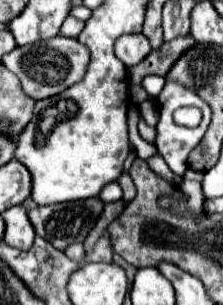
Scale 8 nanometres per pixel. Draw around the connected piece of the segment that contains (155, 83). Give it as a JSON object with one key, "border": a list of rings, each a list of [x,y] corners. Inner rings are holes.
{"border":[[[145,75],[145,79],[141,81],[141,85],[143,85],[143,89],[145,89],[149,95],[157,97],[157,95],[161,93],[161,87],[165,85],[165,79],[159,77],[159,75]]]}

